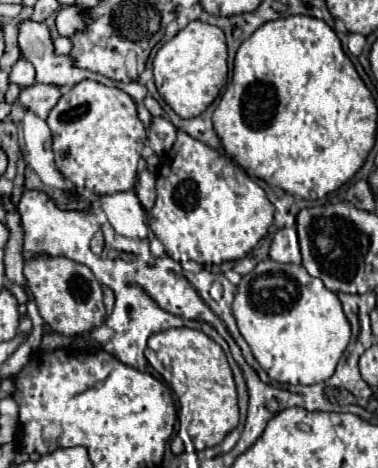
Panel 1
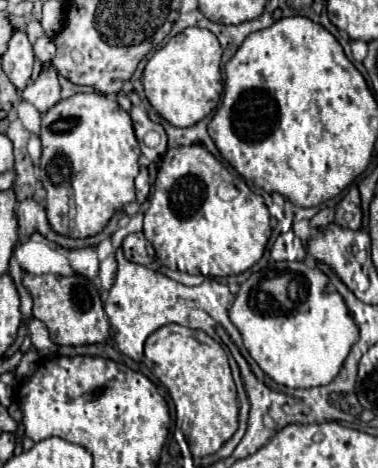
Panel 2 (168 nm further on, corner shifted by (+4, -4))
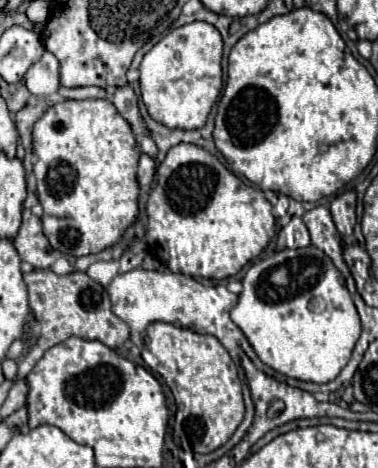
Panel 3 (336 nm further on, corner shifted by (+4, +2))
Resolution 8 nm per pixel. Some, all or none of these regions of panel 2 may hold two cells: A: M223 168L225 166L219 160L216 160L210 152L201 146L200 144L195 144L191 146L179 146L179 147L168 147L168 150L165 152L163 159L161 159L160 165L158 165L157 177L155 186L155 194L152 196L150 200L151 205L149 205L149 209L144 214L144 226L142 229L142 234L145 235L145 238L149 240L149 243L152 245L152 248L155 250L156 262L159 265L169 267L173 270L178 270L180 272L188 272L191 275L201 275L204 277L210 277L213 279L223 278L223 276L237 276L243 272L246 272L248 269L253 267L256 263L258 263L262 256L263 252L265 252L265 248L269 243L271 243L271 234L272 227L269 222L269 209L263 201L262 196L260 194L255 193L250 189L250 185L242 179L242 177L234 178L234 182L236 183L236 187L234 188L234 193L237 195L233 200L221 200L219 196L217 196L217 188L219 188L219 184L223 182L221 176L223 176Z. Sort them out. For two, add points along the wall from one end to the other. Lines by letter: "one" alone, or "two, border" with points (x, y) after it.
A: one

